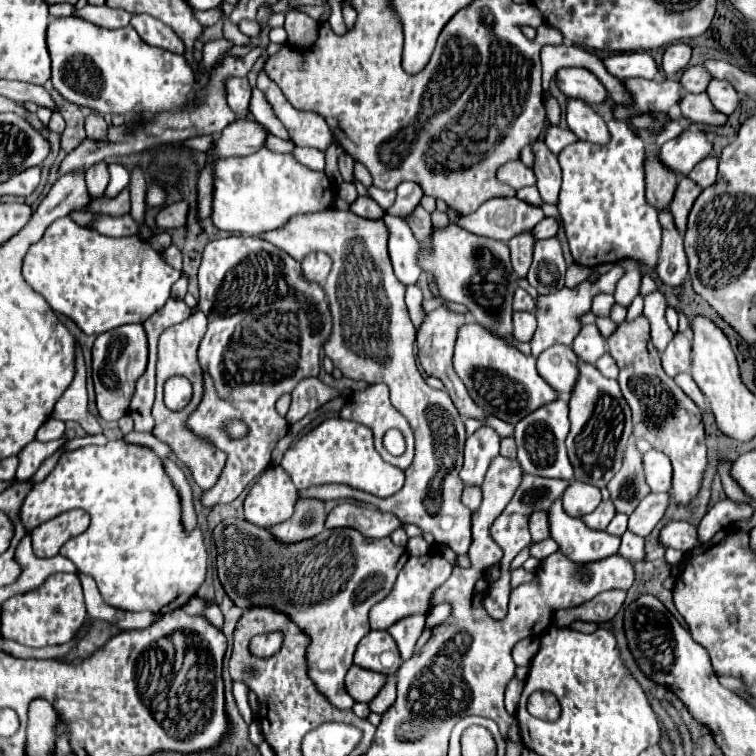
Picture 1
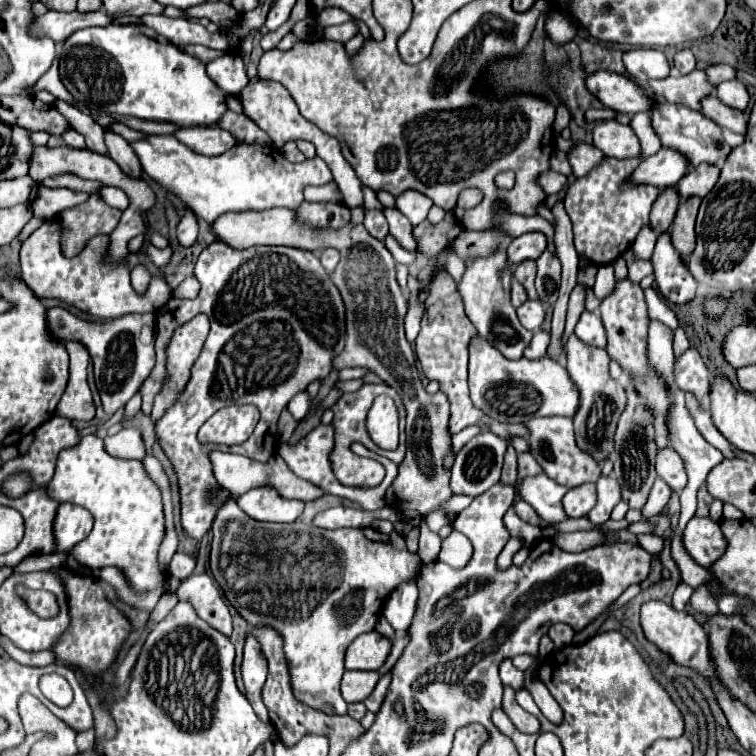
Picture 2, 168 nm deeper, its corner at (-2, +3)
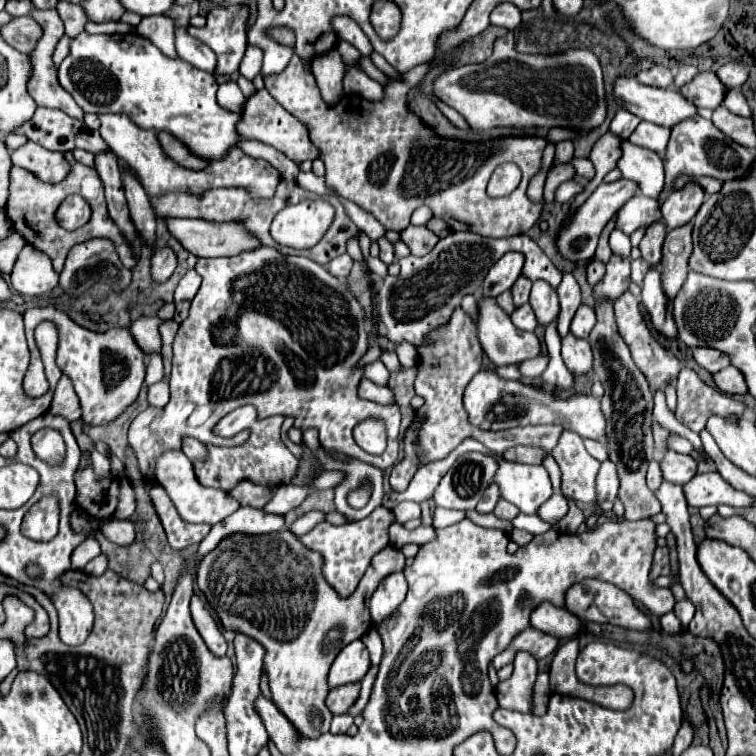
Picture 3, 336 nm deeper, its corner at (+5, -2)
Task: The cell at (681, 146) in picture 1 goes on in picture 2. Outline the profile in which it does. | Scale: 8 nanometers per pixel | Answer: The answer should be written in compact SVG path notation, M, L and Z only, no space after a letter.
M662 148L636 168L632 180L636 184L654 184L658 188L668 188L674 186L686 172L688 160L684 160L684 154L674 152L672 148Z

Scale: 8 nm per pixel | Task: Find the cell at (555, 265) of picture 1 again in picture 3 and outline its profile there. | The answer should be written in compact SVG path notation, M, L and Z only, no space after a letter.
M535 281L533 289L531 289L531 299L529 299L537 323L547 327L549 323L553 323L559 315L559 299L557 299L557 291L553 291L553 287L545 281Z

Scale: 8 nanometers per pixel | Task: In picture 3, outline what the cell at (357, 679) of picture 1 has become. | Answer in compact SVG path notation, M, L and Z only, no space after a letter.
M359 683L357 685L341 685L341 687L335 687L329 691L325 703L329 707L329 711L333 715L341 715L341 713L347 713L347 709L355 703L357 695L359 695Z

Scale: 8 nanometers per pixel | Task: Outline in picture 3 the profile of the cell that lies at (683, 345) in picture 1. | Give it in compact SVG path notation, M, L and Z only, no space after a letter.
M683 367L677 377L677 411L675 417L687 425L691 431L703 431L711 415L737 417L745 415L745 403L721 395L717 389L705 385L697 373L689 367Z

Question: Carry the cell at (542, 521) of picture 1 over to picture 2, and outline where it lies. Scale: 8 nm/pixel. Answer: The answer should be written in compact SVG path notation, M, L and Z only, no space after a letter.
M520 502L520 504L516 504L514 508L516 508L516 514L518 514L518 516L520 516L524 522L540 526L540 516L536 514L536 510L534 510L534 508L532 508L528 502Z

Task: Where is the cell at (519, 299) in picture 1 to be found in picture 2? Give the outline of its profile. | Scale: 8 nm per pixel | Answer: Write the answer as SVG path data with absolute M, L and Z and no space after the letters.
M514 280L514 282L512 282L512 306L514 306L514 308L520 308L526 300L528 300L528 296L526 296L524 288Z

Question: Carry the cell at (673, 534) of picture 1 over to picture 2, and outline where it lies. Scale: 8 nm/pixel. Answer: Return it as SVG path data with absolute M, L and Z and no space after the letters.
M694 516L684 530L684 546L700 566L710 566L724 552L724 534L710 518Z

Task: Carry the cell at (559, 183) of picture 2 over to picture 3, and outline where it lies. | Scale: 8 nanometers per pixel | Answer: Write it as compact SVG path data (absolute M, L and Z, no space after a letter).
M565 181L559 189L557 189L557 203L565 203L569 199L573 199L575 195L579 195L585 187L581 183L575 183L575 181Z

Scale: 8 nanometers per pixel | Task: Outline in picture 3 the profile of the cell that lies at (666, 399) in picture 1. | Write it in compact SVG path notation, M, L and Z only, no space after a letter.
M611 255L611 259L607 261L607 275L603 277L603 281L599 285L593 287L595 299L609 297L615 301L621 293L625 293L629 289L629 281L631 281L629 263L631 263L631 257Z

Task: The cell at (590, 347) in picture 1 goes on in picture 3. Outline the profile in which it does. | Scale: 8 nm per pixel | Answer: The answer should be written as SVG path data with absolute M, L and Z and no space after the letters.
M581 305L571 321L571 333L575 337L583 337L587 339L589 337L589 331L593 329L595 325L595 309L589 307L589 305Z

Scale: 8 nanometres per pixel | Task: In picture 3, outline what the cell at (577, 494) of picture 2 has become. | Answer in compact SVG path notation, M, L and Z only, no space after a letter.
M555 493L553 497L549 497L549 501L545 501L541 509L537 509L537 517L547 521L549 525L555 525L557 521L561 521L565 513L567 513L567 501L561 493Z

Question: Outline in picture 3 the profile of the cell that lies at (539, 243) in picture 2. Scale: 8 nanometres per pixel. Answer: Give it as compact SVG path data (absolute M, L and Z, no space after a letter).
M507 253L501 257L487 273L481 289L481 297L499 297L503 291L511 289L515 279L521 275L523 269L523 255L521 253Z

